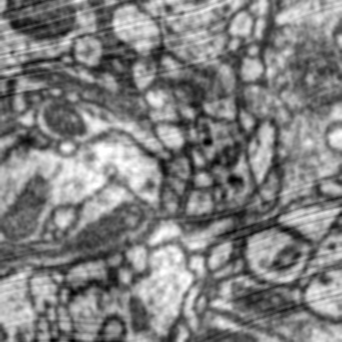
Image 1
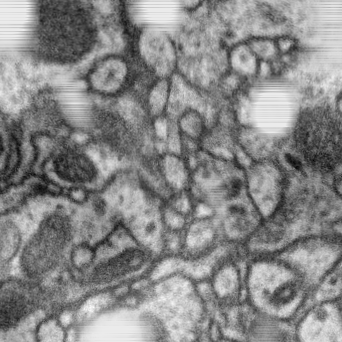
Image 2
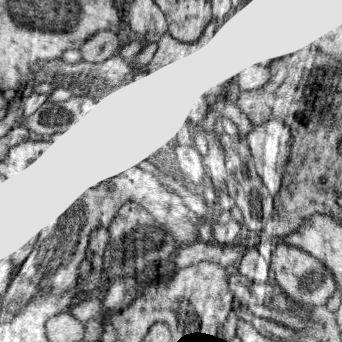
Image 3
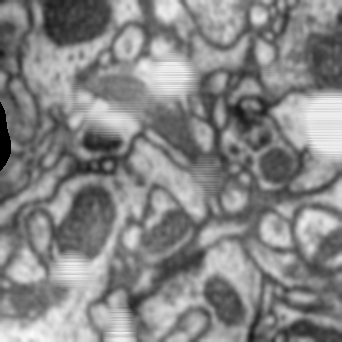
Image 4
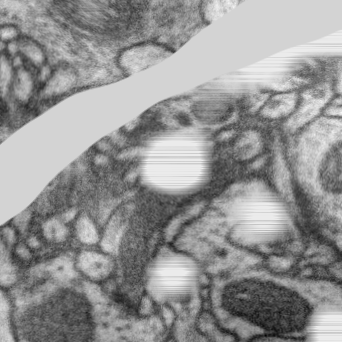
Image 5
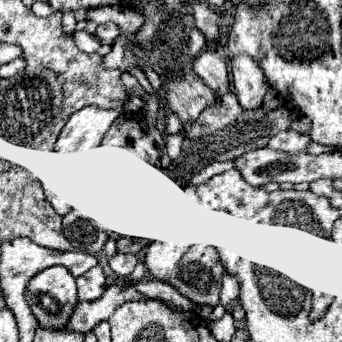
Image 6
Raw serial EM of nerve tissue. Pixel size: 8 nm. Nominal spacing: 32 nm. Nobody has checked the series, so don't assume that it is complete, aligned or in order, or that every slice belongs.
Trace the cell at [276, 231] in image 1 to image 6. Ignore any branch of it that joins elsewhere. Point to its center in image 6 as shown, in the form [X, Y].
[52, 296]

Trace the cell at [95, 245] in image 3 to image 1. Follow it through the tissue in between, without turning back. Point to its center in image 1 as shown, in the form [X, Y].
[64, 218]

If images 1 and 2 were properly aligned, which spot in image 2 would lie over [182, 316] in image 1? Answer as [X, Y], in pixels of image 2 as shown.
[197, 339]

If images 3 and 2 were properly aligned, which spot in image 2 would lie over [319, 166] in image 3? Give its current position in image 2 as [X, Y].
[320, 203]

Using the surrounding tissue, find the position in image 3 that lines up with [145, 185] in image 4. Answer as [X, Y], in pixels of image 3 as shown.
[121, 199]

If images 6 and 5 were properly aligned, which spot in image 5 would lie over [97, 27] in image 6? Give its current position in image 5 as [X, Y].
[16, 68]

